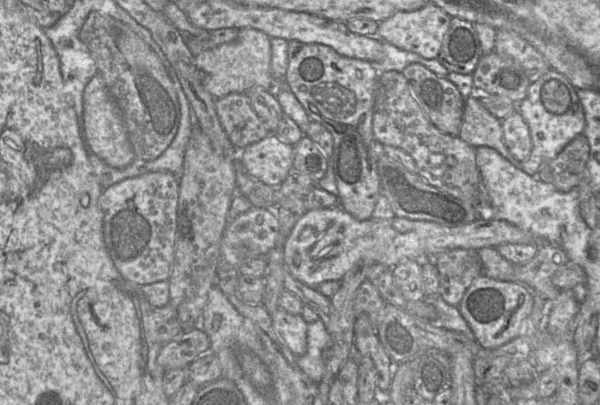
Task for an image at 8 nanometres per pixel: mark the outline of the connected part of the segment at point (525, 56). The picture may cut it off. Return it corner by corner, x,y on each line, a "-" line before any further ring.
497,30
493,51
519,63
531,83
551,68
546,58
534,46
514,31

